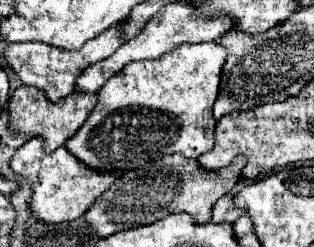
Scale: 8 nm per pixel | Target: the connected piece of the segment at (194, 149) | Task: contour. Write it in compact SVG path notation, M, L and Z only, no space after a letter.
M202 42L184 44L158 60L140 60L128 64L98 90L98 104L94 106L94 112L90 112L86 124L82 124L82 128L78 128L78 132L66 140L66 150L88 168L100 172L128 172L148 164L150 160L176 152L186 158L198 158L214 146L216 120L212 116L212 104L218 96L224 60L224 46L216 42Z

